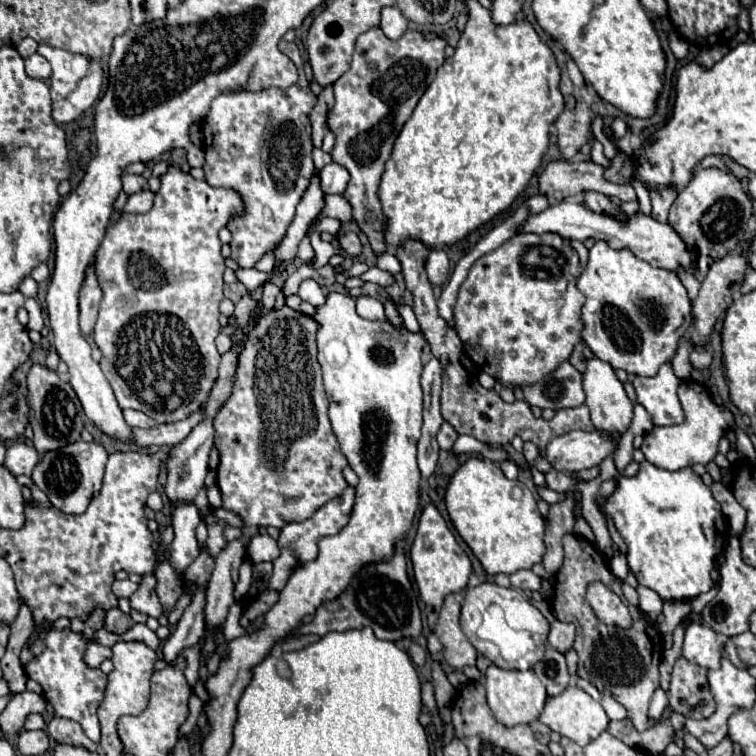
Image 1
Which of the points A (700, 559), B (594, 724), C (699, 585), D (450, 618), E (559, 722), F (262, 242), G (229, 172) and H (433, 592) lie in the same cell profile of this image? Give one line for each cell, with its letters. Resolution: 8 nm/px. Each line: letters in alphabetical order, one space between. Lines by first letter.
A C
B E
D
F G
H

